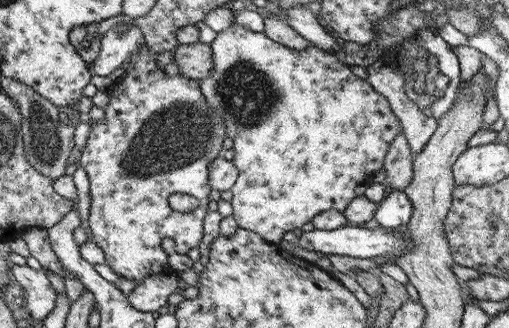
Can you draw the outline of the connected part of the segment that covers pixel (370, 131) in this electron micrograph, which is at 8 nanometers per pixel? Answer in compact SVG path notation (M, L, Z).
M232 21L231 25L222 32L217 33L217 37L211 44L213 51L214 69L208 78L202 79L200 86L208 104L218 112L224 120L226 127L226 137L233 139L234 157L232 162L237 167L238 177L231 188L233 201L230 203L233 208L232 218L245 230L251 230L259 234L263 240L276 245L281 242L283 235L294 228L301 228L303 224L314 220L315 216L326 211L343 213L345 208L357 197L355 188L375 171L384 165L384 158L387 156L389 148L402 132L399 120L394 116L390 103L371 87L367 81L357 78L349 66L337 59L336 54L323 51L319 47L309 47L305 50L295 50L287 48L274 40L271 40L264 32L253 32L237 21Z

